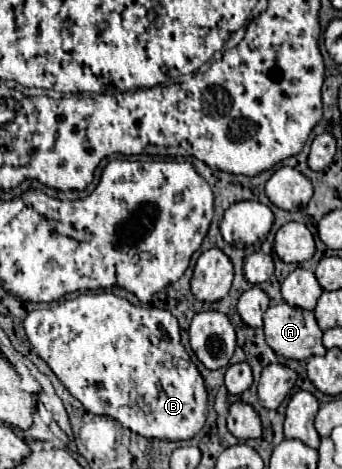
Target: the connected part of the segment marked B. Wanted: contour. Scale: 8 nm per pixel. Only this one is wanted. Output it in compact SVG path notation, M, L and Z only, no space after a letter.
M111 292L79 294L59 306L29 312L23 326L35 352L89 412L107 414L145 438L187 440L201 432L207 420L209 394L203 376L181 344L179 322L169 310L135 306Z

